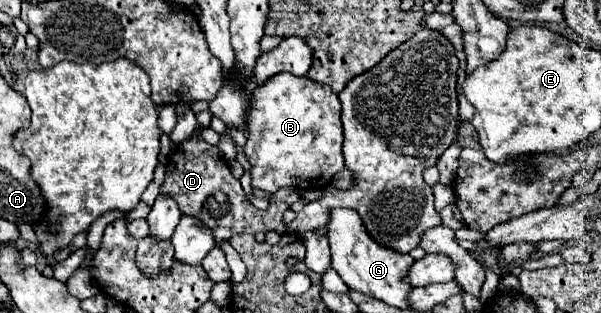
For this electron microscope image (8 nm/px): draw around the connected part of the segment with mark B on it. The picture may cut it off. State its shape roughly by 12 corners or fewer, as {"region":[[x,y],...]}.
{"region":[[280,72],[254,90],[252,188],[344,170],[340,98]]}

